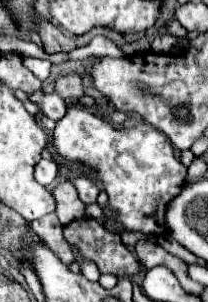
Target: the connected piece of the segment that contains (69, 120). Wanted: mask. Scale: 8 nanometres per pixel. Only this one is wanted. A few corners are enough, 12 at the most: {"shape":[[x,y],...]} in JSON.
{"shape":[[79,103],[53,149],[103,183],[85,216],[165,233],[187,167],[149,123],[115,129]]}

